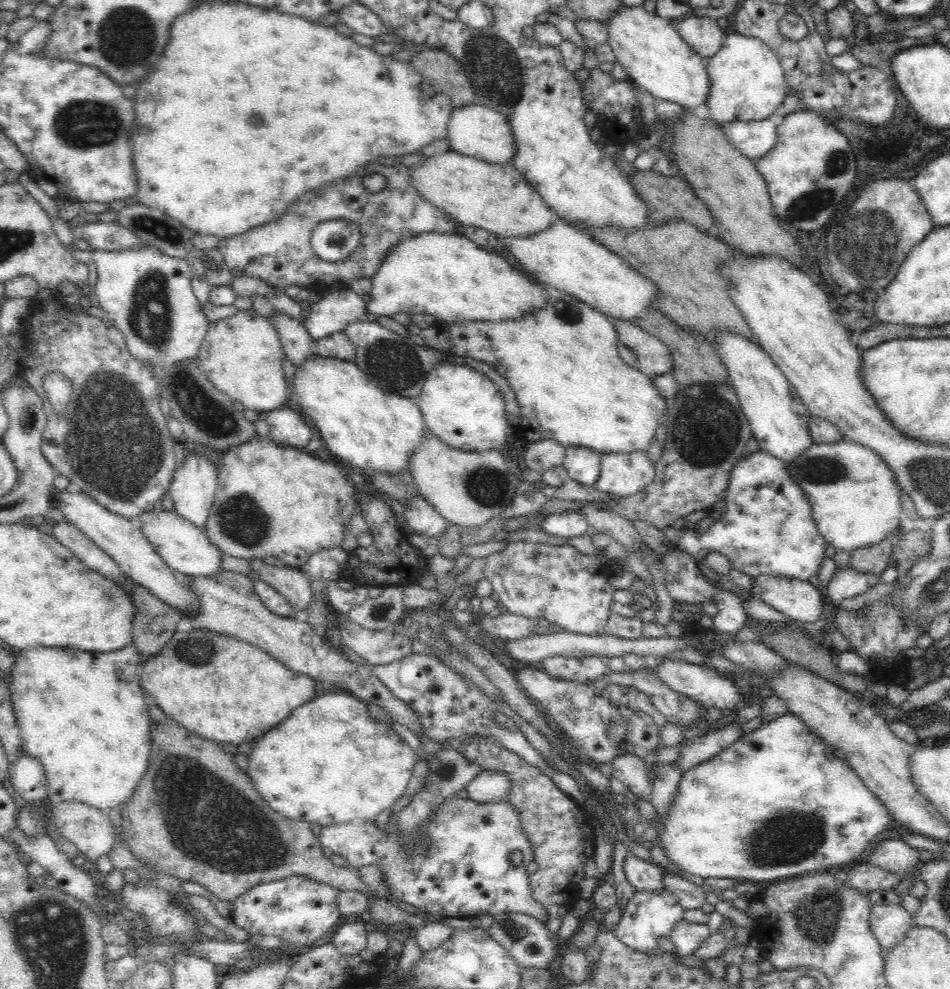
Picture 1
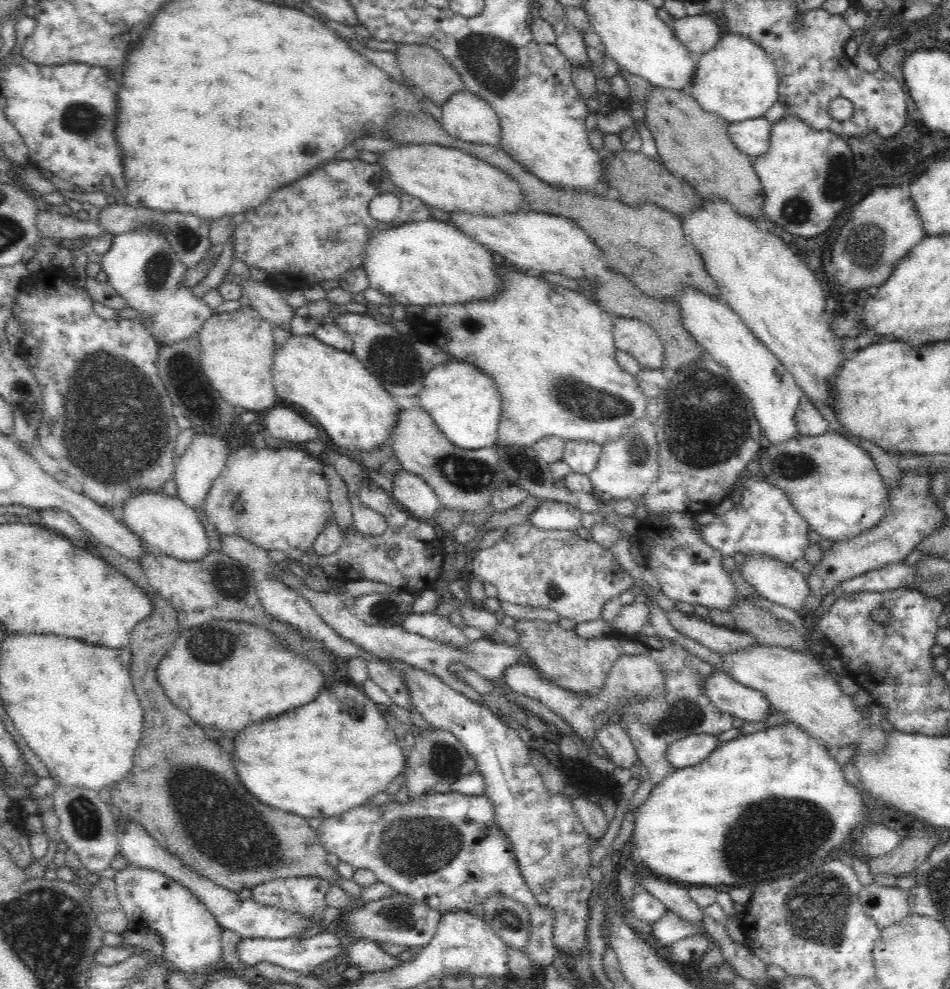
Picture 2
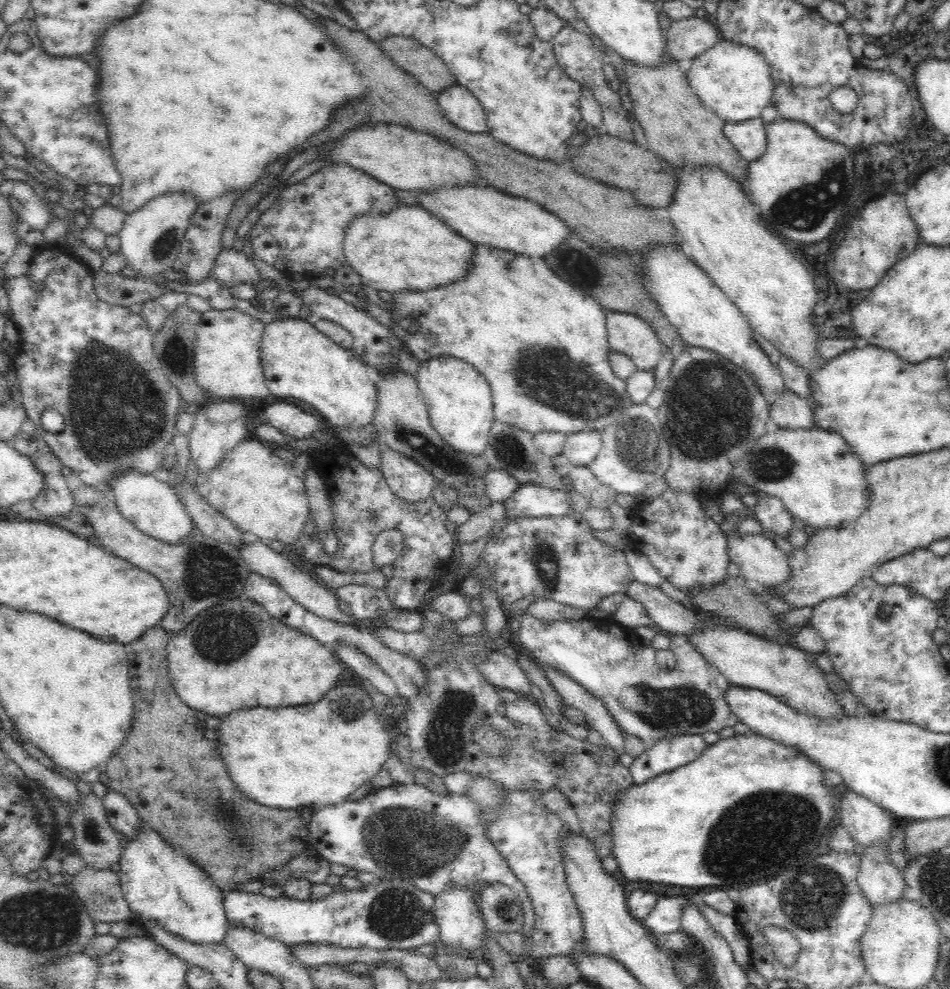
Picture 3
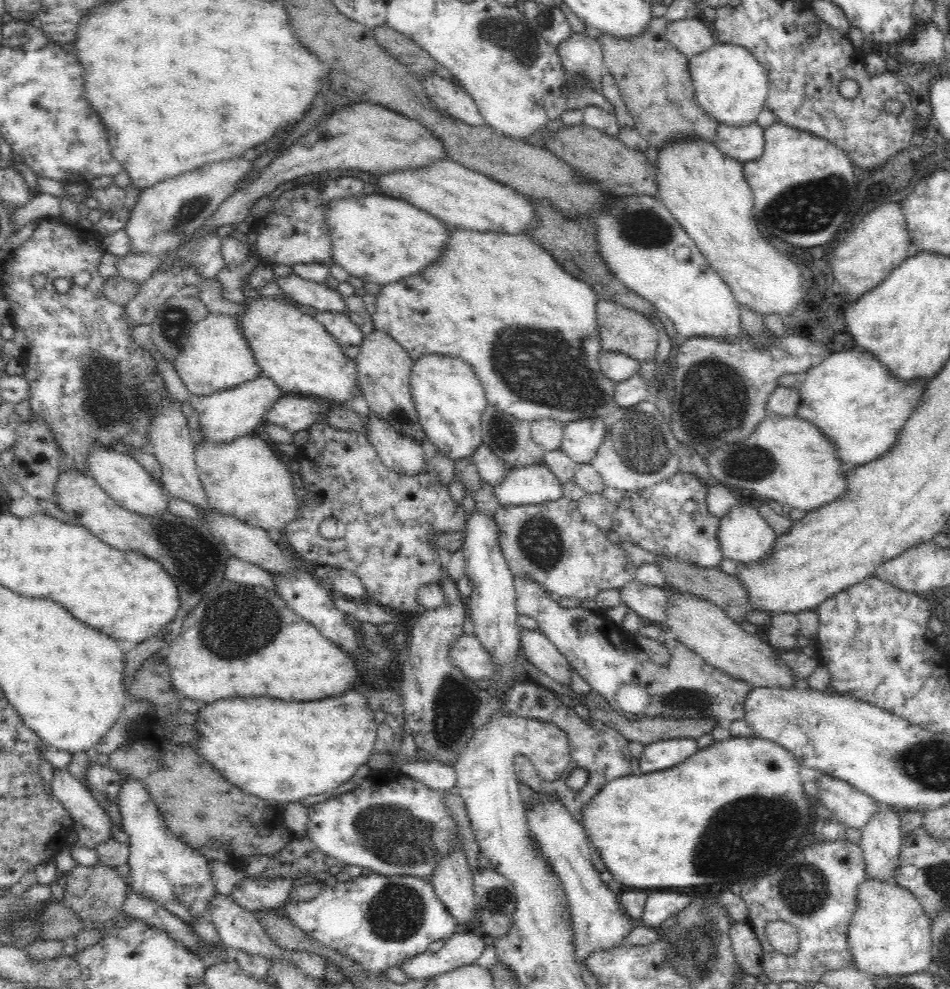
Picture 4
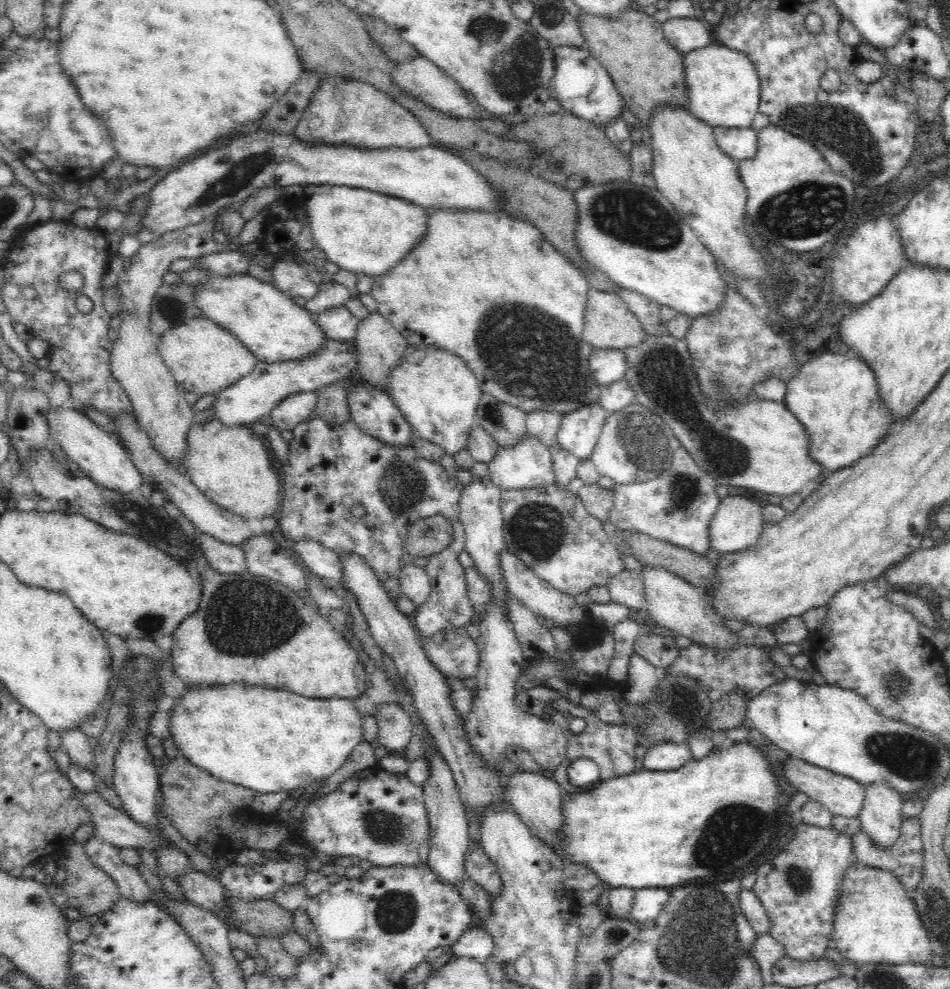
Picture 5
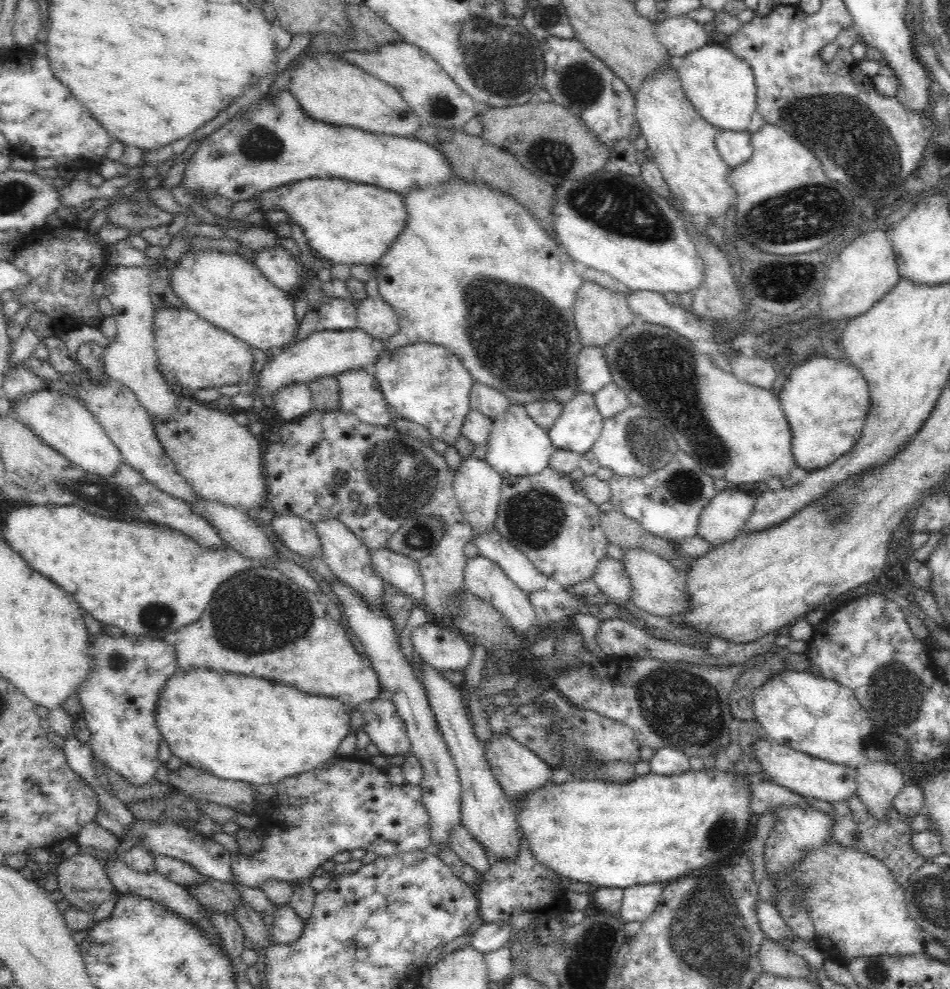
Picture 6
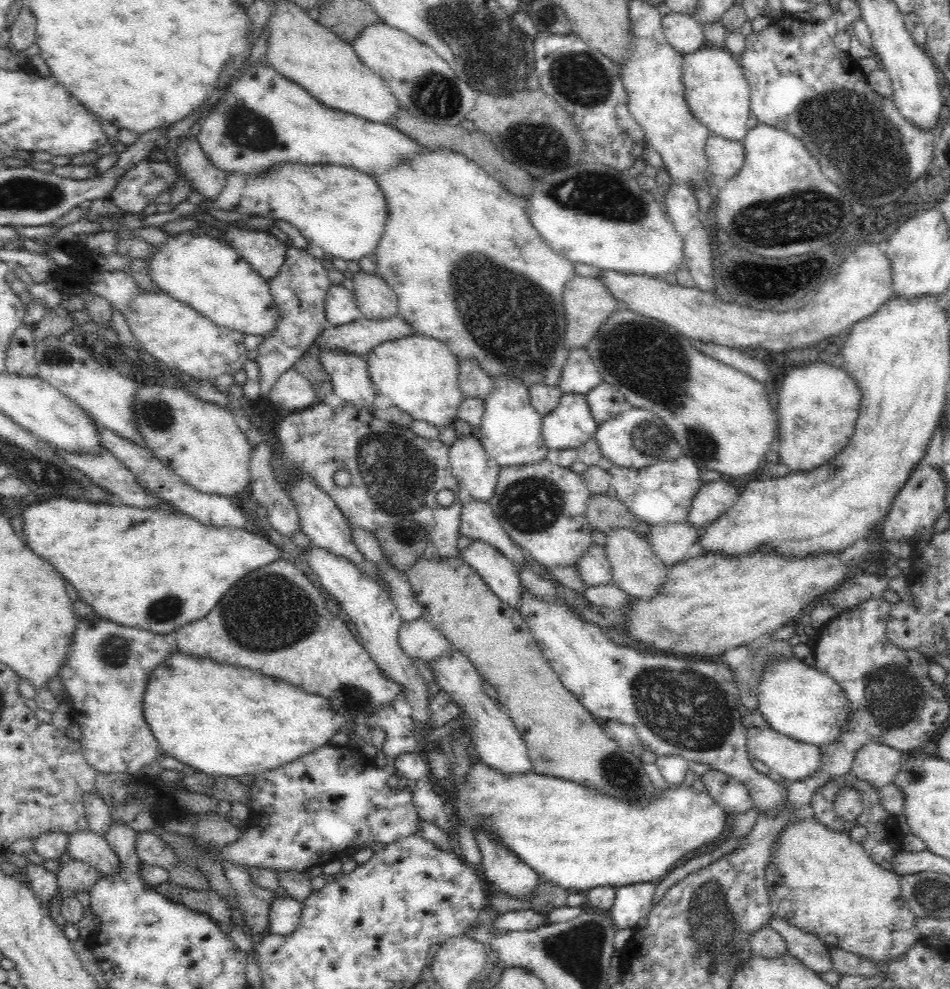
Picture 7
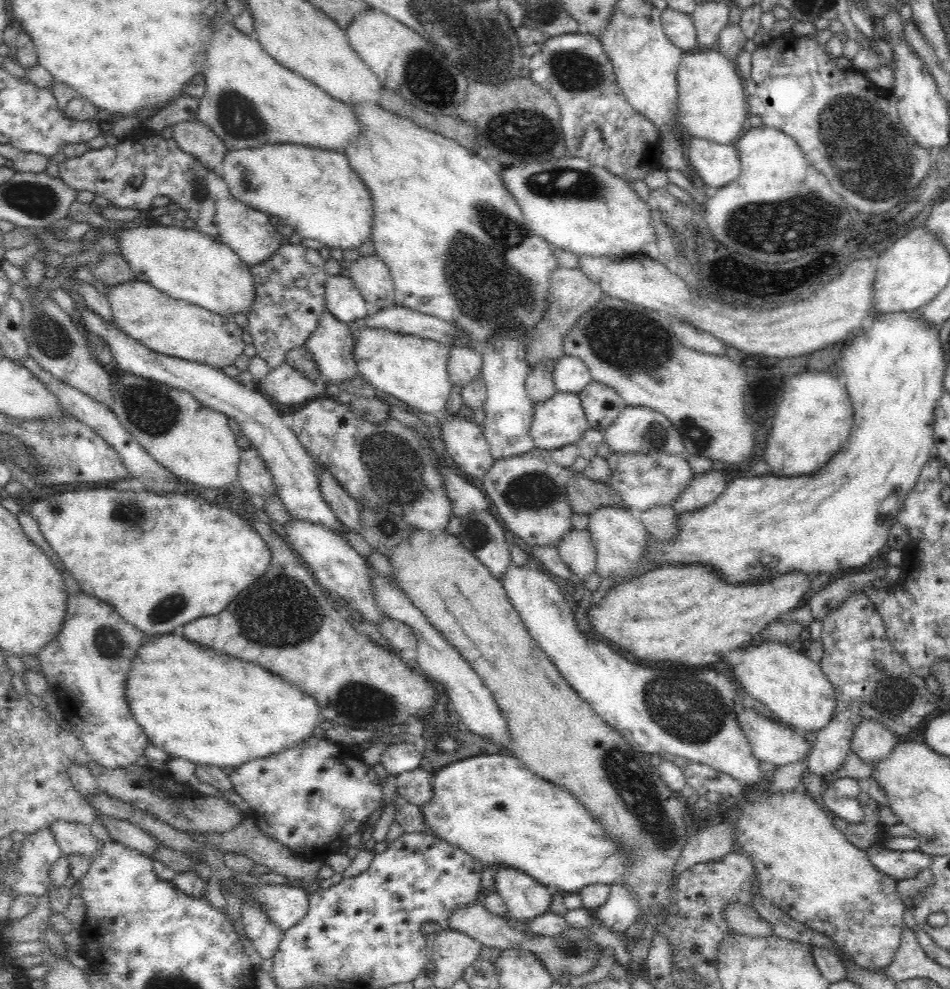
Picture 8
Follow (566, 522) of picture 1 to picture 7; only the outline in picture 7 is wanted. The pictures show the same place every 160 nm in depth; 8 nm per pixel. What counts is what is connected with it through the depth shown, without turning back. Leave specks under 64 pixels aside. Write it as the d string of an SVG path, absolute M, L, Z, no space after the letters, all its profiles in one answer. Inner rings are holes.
M494 377L491 393L485 400L485 411L479 426L486 453L501 467L536 464L547 458L549 448L542 436L542 417L529 399L529 389L518 377Z

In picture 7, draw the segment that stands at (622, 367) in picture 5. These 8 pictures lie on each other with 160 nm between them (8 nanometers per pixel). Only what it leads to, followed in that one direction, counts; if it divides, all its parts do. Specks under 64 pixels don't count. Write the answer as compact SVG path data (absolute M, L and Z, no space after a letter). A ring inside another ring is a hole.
M584 348L572 350L562 370L559 389L563 393L586 394L603 381Z

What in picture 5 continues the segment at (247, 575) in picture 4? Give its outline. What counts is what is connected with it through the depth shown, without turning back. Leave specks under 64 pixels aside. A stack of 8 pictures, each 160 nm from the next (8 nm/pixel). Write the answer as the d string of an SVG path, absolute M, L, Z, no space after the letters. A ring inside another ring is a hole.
M204 533L199 534L199 542L201 548L204 548L206 560L220 574L240 575L248 572L245 552L240 547L226 544Z

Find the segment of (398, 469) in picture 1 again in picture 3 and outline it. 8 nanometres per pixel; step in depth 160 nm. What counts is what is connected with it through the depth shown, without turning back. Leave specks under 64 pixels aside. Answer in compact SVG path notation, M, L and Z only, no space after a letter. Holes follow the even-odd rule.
M288 317L265 324L261 362L273 400L302 400L320 412L337 429L372 425L377 409L377 388L370 381L367 365L351 350L338 346L308 320Z

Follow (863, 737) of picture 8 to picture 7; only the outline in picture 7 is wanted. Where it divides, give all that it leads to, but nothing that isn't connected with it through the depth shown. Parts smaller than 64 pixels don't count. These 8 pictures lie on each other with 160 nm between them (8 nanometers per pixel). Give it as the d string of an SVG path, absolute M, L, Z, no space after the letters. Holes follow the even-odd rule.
M866 743L854 757L851 774L865 783L870 783L876 789L895 784L894 777L901 769L901 762L904 757L905 754L890 746L880 743Z

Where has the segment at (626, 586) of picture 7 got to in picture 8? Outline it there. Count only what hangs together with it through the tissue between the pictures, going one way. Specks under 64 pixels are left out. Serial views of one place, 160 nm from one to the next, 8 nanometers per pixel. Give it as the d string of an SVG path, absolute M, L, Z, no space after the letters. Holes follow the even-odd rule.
M624 507L594 509L589 514L587 530L597 550L596 571L602 579L611 577L617 582L630 582L638 578L634 571L641 567L644 557L647 556L645 550L648 540L646 529L633 510Z

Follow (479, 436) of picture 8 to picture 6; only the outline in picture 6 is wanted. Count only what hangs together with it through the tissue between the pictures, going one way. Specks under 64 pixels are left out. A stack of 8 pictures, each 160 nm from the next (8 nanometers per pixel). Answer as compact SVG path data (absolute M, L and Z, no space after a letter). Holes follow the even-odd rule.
M473 455L462 459L458 472L454 475L453 489L462 510L464 520L473 531L484 534L497 528L497 512L501 497L502 477L490 465Z

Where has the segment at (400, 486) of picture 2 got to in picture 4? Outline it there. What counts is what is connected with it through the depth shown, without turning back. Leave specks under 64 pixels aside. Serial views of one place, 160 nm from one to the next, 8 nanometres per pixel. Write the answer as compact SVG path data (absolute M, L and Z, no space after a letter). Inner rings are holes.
M372 412L364 428L384 467L408 476L426 471L426 458L418 441L400 435L392 425L378 419Z

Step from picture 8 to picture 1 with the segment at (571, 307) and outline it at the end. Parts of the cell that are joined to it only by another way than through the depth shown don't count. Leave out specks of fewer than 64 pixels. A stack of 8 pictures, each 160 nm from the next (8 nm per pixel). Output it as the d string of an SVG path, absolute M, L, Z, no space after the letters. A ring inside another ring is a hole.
M613 321L619 342L631 348L638 359L637 370L655 377L674 370L669 348L658 337L642 330L630 321Z

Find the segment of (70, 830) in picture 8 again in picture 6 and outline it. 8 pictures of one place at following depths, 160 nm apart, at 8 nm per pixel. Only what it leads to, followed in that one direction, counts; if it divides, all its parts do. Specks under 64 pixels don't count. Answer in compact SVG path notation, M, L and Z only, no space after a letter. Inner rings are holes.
M122 856L110 861L109 863L105 863L105 869L107 870L108 876L110 877L112 884L115 886L116 891L120 893L131 893L133 895L138 894L138 896L142 899L156 901L160 903L160 905L172 911L172 913L176 913L178 917L182 917L186 919L186 921L190 921L194 927L198 927L198 929L204 933L204 937L206 937L210 943L214 943L214 945L216 945L216 947L218 947L218 949L220 949L220 951L228 957L228 963L234 966L233 962L231 962L231 958L229 958L229 953L223 948L217 928L209 919L208 910L189 893L184 885L172 882L156 871L152 873L137 873L136 871L130 869L130 867L122 861Z

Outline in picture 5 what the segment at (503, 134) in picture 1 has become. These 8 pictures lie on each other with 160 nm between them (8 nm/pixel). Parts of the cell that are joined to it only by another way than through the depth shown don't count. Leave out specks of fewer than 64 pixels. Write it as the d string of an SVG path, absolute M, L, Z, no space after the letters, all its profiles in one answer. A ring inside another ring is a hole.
M418 55L395 63L395 75L393 78L394 83L400 86L400 89L404 89L411 96L416 97L418 101L427 104L428 107L454 118L475 119L474 108L472 108L470 100L466 98L466 91L426 57Z

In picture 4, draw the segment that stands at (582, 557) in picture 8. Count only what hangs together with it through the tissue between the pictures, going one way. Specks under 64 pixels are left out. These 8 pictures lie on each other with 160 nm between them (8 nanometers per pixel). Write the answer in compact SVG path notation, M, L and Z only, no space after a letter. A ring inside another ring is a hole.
M634 580L619 590L622 604L640 615L645 623L664 628L666 610L670 608L665 586L650 586Z

